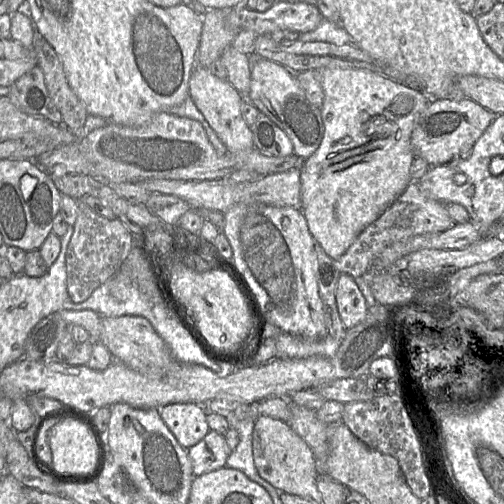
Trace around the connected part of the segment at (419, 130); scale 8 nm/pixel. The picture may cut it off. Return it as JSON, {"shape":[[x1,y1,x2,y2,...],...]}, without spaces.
{"shape":[[467,97,459,100,431,99,411,134,414,156,422,157,430,166,447,164,456,158,465,156,490,126,495,116,494,113]]}

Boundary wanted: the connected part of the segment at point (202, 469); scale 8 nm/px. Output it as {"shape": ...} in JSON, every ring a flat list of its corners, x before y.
{"shape":[[210,429,201,441,187,449,194,477,225,467,231,452,224,435]]}

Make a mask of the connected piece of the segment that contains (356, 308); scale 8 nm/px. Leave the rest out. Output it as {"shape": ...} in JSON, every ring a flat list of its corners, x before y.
{"shape":[[345,273,340,274,335,297,338,312,346,330,353,328,365,319,368,306,352,276]]}

